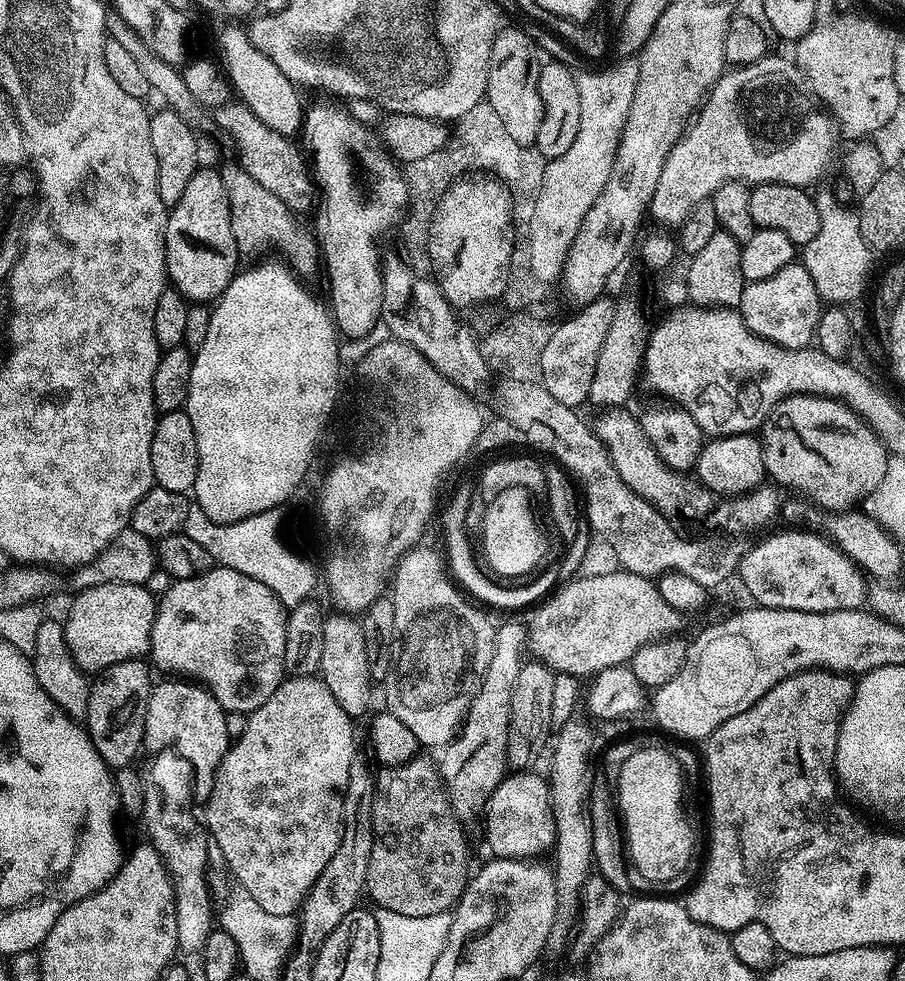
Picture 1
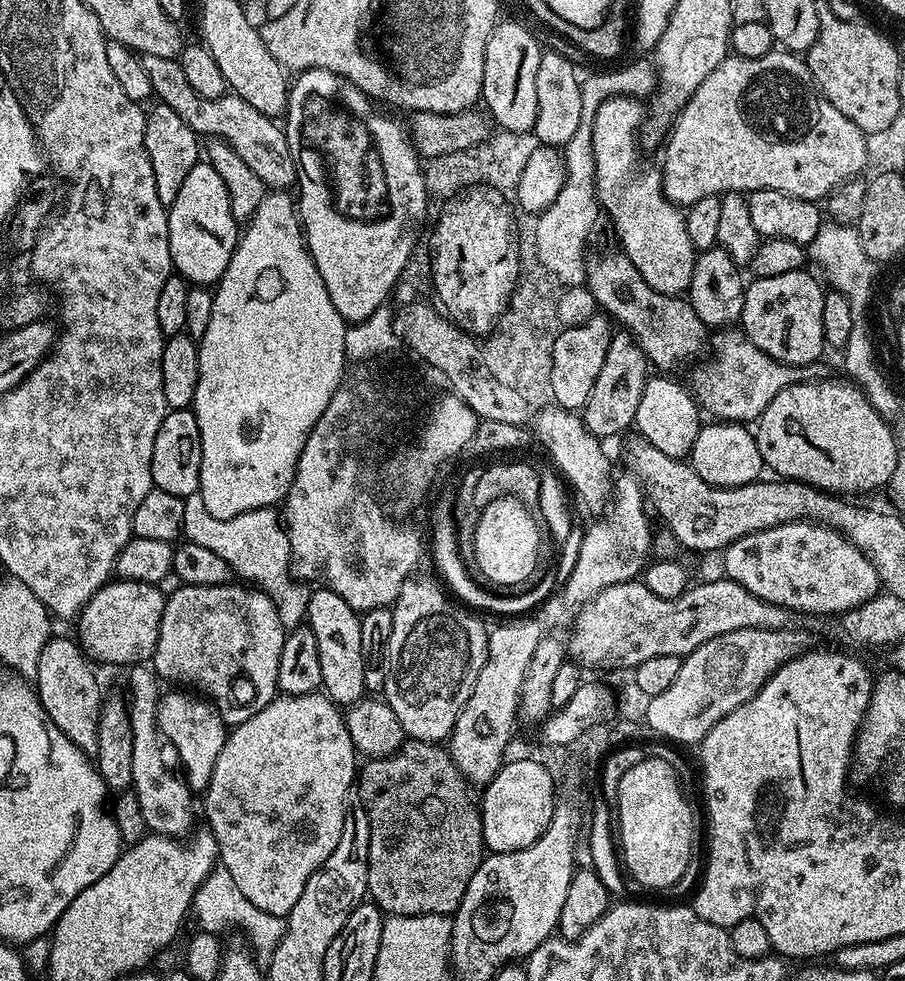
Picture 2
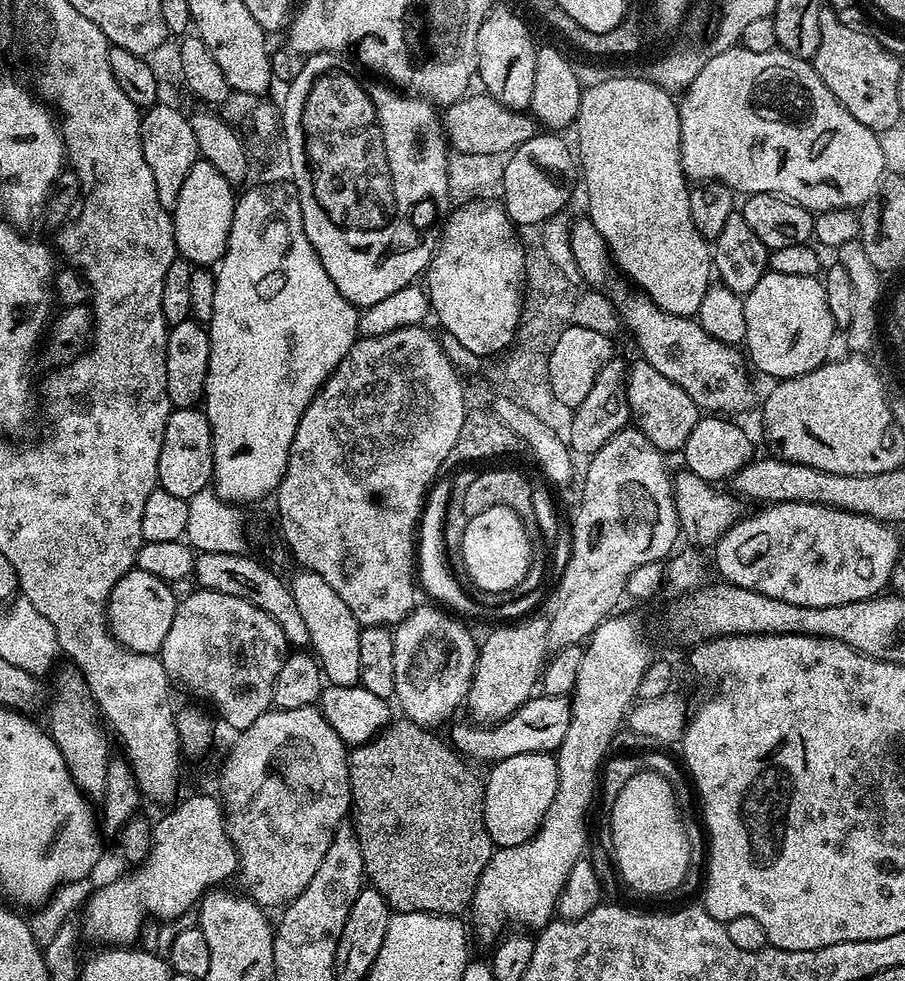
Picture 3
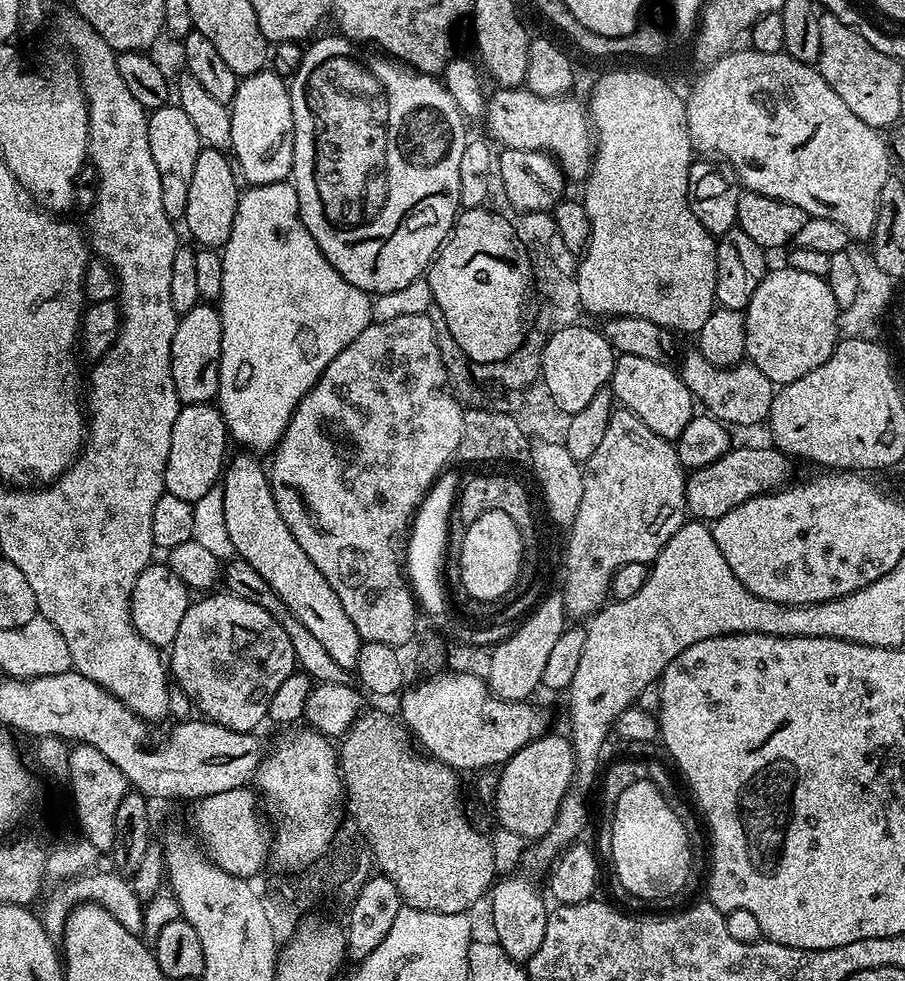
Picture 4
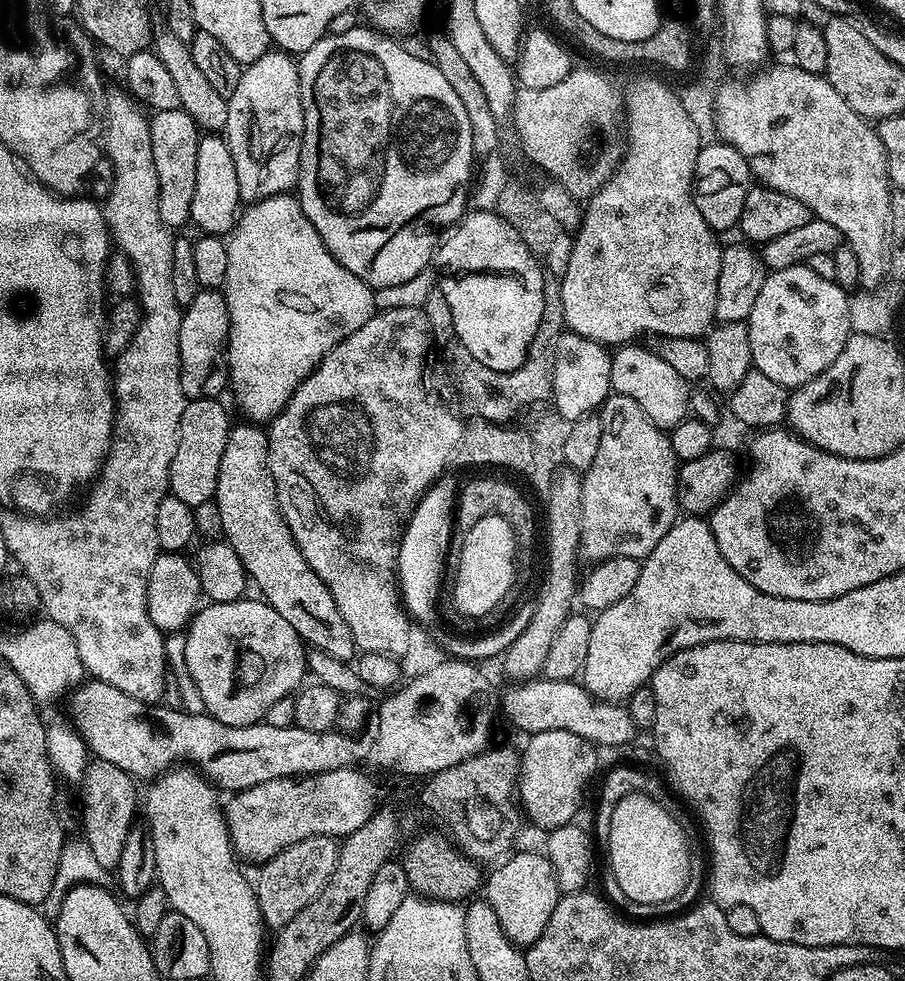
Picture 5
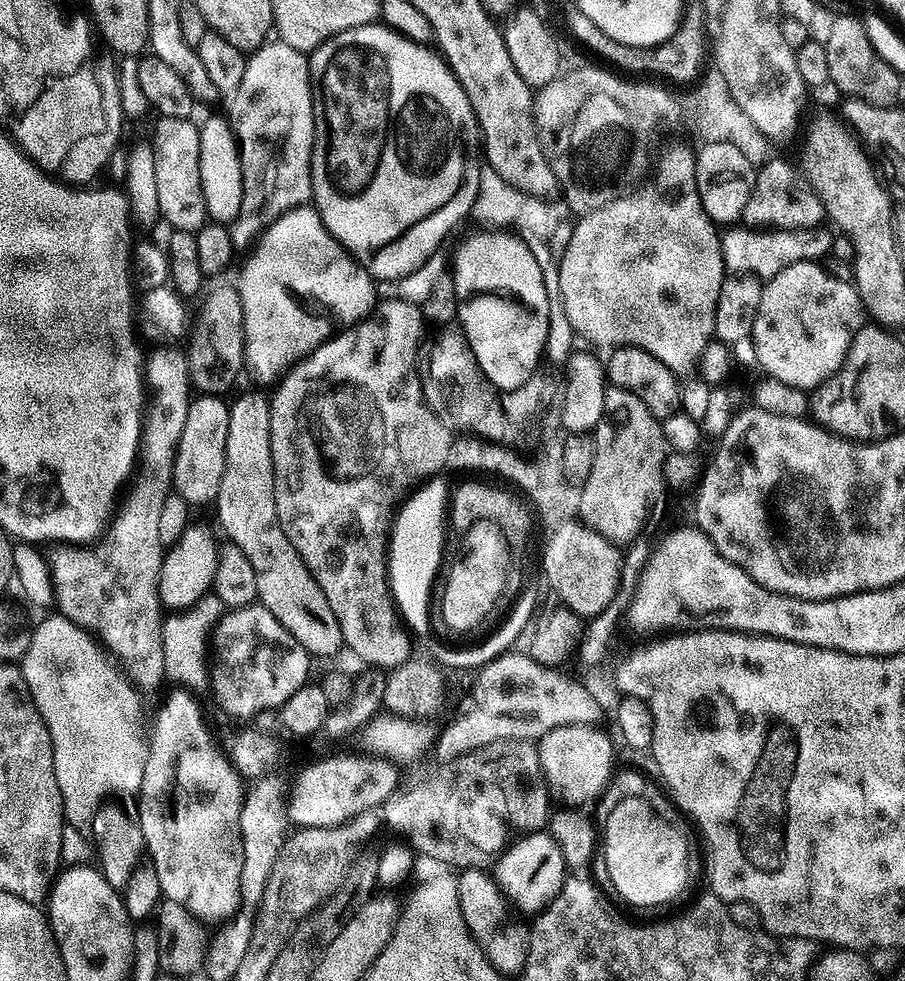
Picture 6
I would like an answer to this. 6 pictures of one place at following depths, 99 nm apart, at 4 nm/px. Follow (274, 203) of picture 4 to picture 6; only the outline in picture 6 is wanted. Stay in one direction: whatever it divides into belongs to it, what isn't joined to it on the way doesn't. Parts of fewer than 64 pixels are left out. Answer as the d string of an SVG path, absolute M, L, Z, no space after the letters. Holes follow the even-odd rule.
M305 206L292 209L288 213L280 216L279 219L264 232L257 247L259 248L256 254L251 258L244 273L240 276L240 281L238 281L240 297L242 298L242 314L244 315L244 358L247 371L249 373L252 371L262 383L270 383L269 385L271 385L273 382L279 381L280 377L283 376L292 365L297 364L302 357L309 356L315 348L325 344L326 341L334 335L334 330L339 329L341 326L357 324L359 320L365 320L366 317L370 315L373 308L376 307L378 297L376 295L376 281L373 280L366 269L338 243L334 238L334 234L330 234L330 230L326 230L326 226L322 222L320 215L316 212L315 207Z

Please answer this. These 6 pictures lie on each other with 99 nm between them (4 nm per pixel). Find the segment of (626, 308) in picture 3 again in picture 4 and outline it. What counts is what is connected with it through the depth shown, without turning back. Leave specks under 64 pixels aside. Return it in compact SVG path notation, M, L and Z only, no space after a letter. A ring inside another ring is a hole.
M692 351L679 365L678 371L691 390L692 396L706 406L705 411L719 420L720 423L733 426L752 426L767 419L770 406L776 393L772 380L762 374L749 360L740 361L739 364L722 367L712 364L699 351Z

